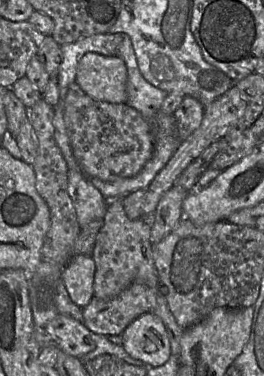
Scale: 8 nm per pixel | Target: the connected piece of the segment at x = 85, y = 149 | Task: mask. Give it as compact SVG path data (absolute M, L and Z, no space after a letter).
M77 82L69 86L65 97L64 123L74 157L81 169L103 181L135 176L153 155L153 132L141 113L125 103L93 99Z

